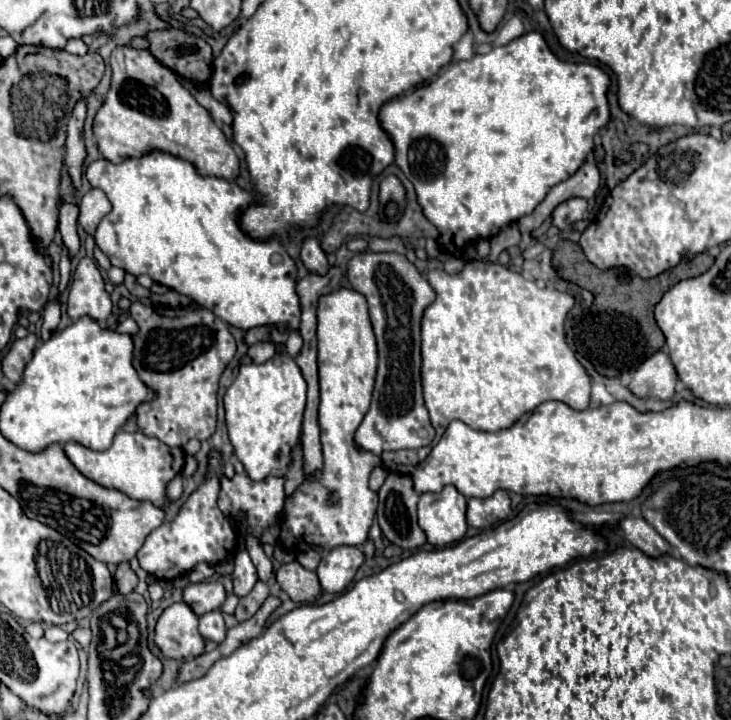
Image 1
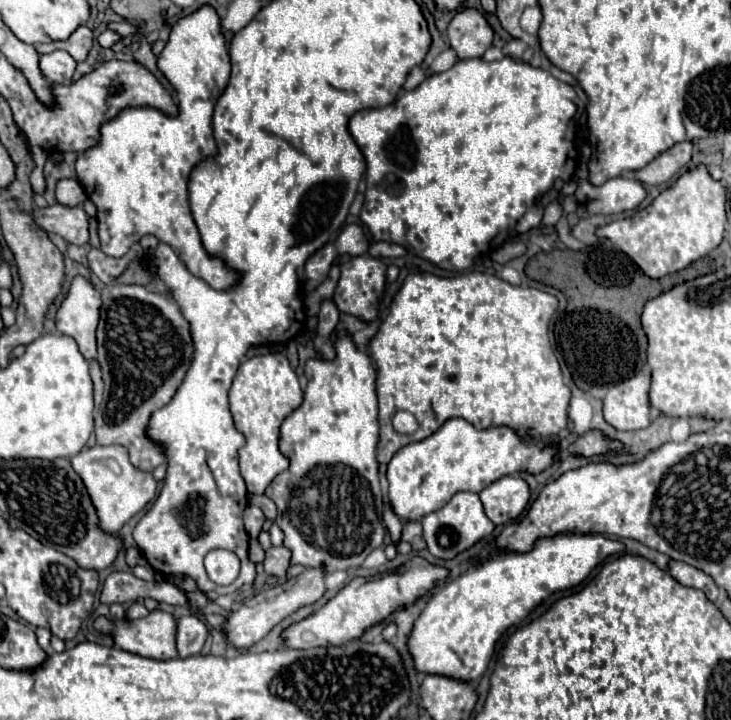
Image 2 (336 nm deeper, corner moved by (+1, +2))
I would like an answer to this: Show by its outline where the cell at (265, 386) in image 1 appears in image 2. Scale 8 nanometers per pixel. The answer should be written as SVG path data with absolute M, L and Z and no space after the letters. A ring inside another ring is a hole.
M285 353L255 355L239 367L229 389L229 405L237 431L247 439L239 449L239 469L249 493L263 495L273 477L289 467L289 459L279 451L279 427L285 417L301 405L301 401L303 391Z

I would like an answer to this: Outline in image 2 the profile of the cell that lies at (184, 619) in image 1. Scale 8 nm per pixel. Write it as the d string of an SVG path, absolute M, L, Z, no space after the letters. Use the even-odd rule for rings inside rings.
M157 609L157 611L151 611L143 619L133 619L133 621L119 619L115 623L109 623L105 617L97 617L95 629L103 631L103 633L111 631L115 637L115 647L119 647L123 651L129 651L129 653L135 653L141 657L149 657L149 659L175 659L177 657L177 645L175 645L177 619L167 611Z

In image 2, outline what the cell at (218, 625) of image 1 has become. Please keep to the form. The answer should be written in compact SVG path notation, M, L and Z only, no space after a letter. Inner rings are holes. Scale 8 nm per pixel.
M185 615L177 621L177 651L179 657L195 655L203 649L209 635L207 625L197 615Z

